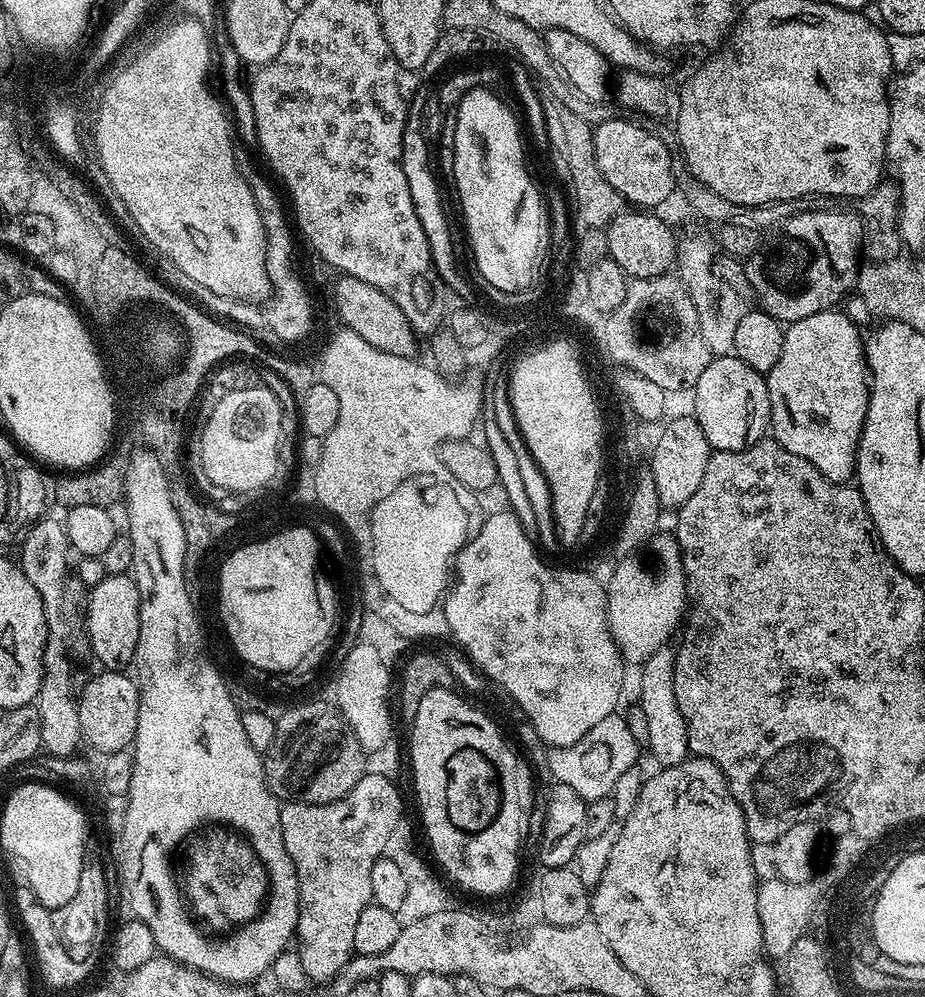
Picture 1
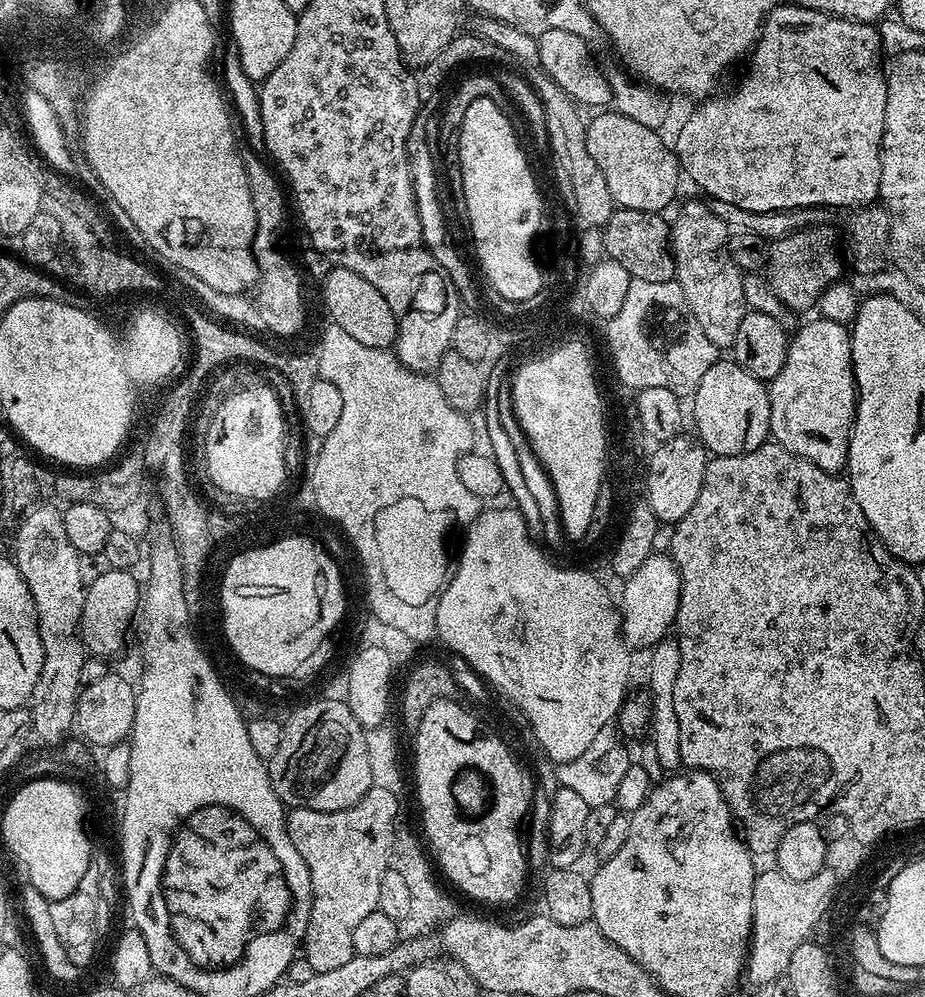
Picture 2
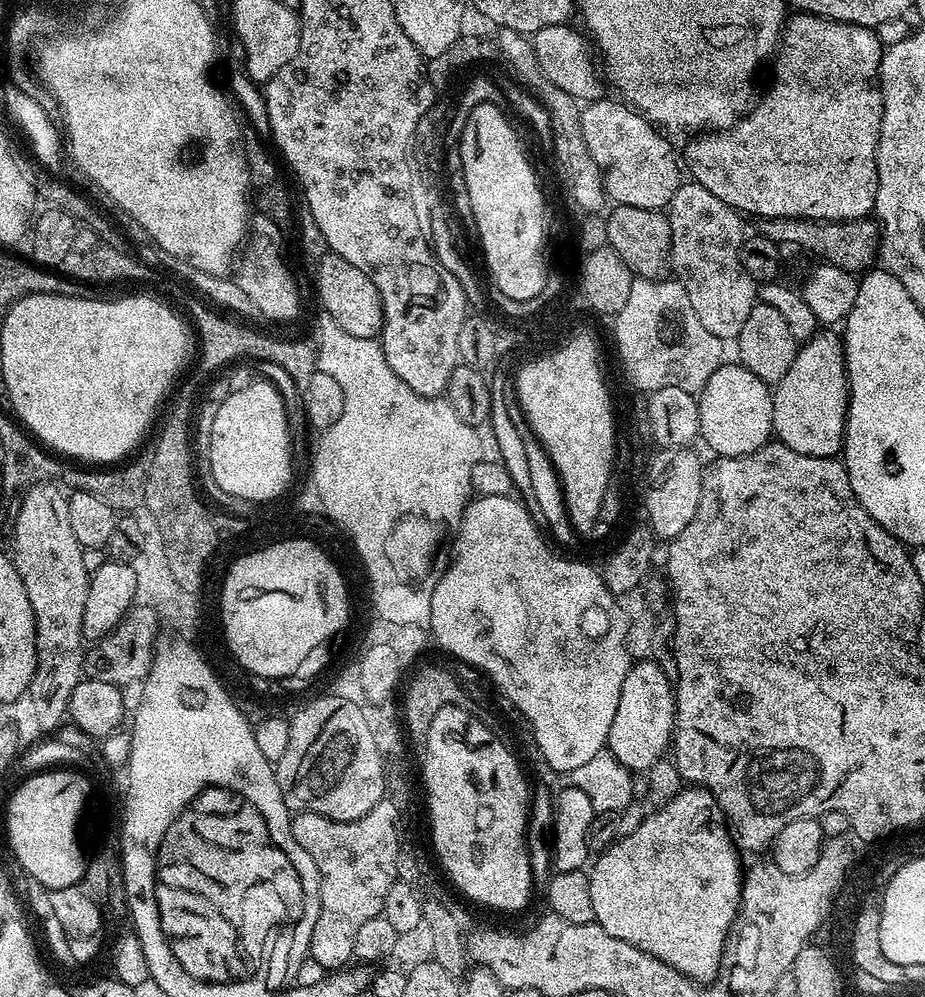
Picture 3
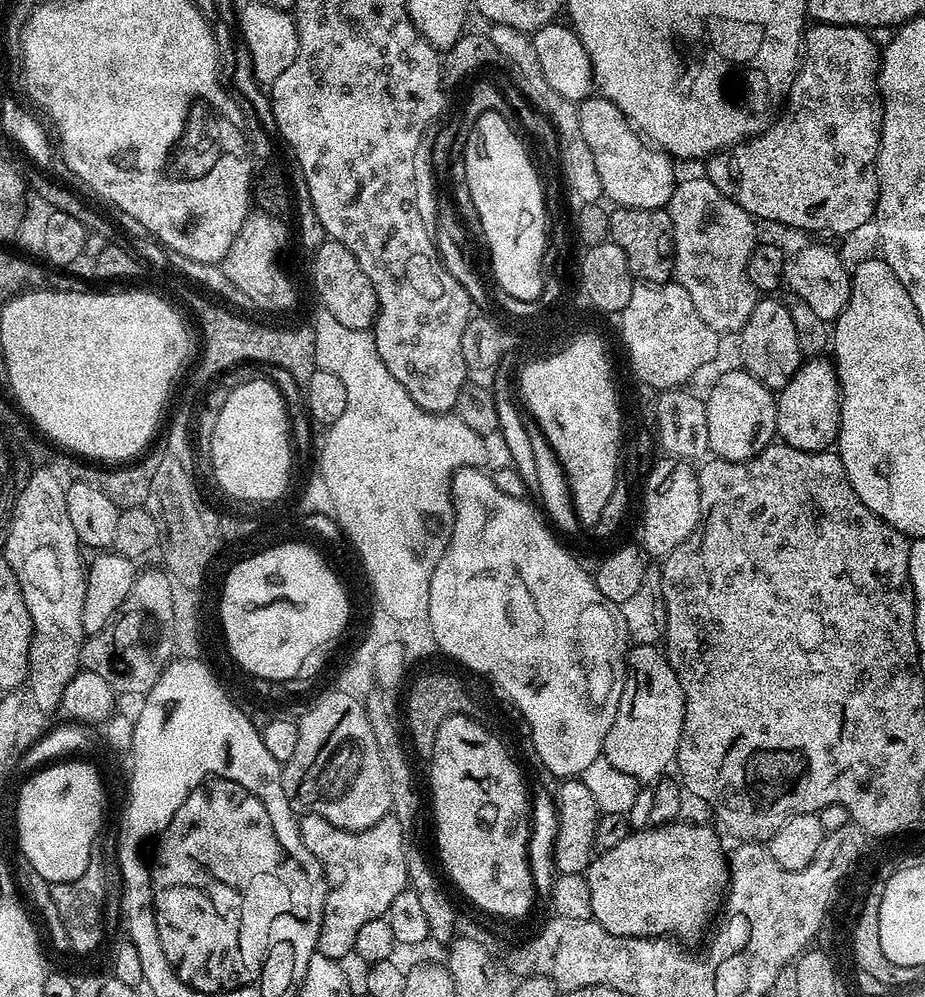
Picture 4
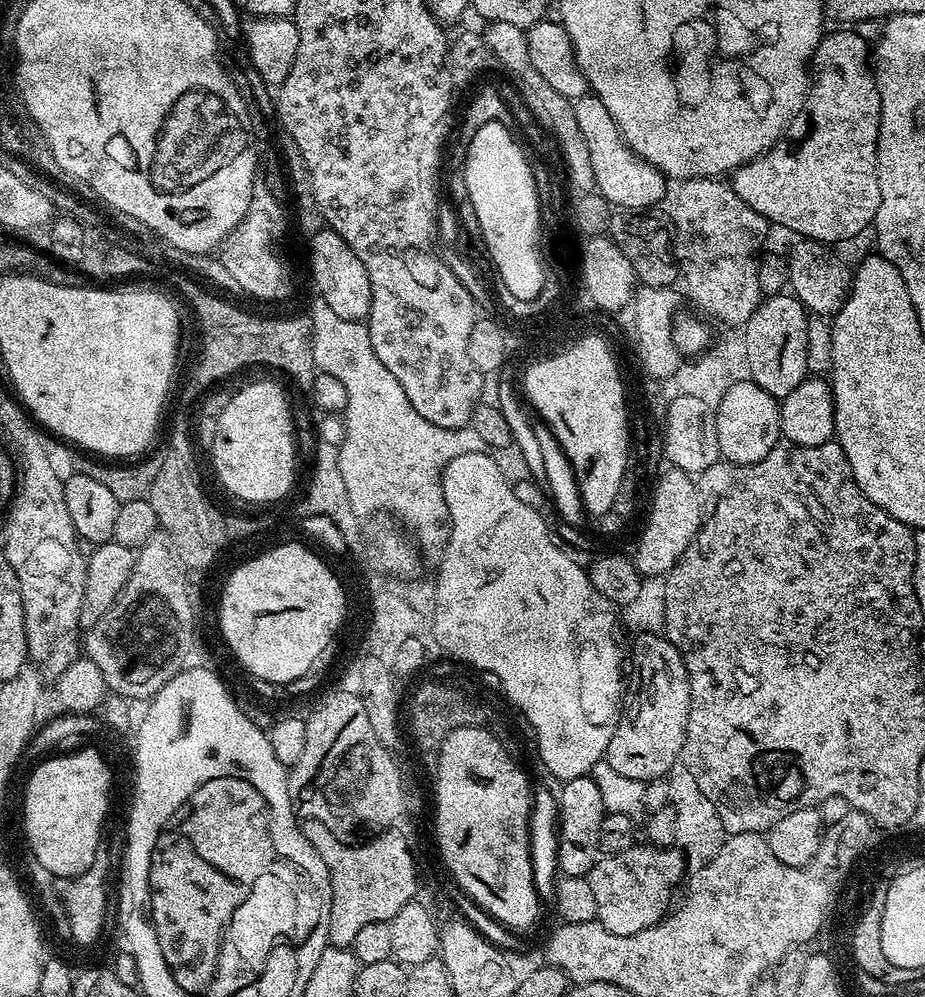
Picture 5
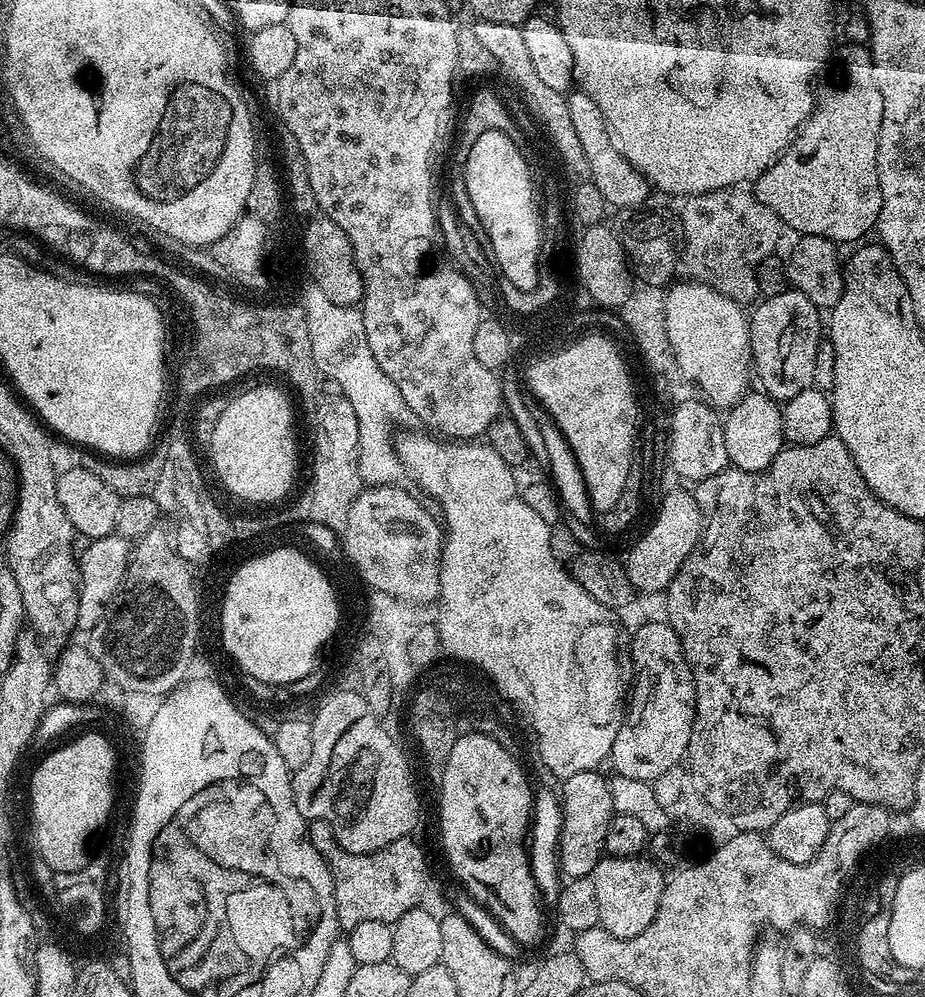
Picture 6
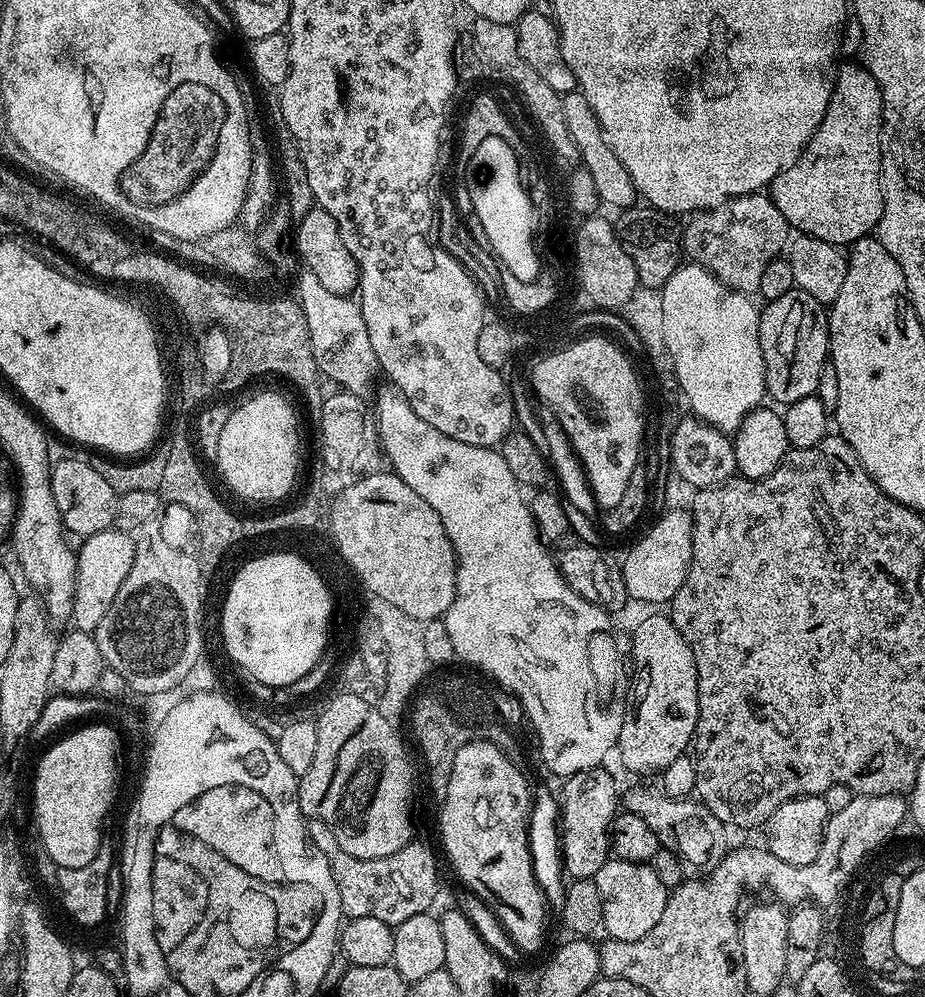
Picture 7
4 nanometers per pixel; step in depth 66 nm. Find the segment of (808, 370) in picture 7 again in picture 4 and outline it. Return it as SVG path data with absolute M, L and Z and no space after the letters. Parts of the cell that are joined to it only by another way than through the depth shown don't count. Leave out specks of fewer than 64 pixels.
M776 298L757 299L750 318L746 318L746 326L739 333L742 342L742 367L758 382L767 388L779 390L785 388L800 369L802 357L798 346L798 330L794 330L794 318L790 314L787 303Z

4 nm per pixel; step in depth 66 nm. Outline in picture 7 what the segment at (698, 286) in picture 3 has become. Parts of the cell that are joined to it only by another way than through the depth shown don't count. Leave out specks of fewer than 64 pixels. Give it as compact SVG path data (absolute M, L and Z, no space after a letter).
M768 194L736 196L717 208L695 213L689 220L682 228L682 248L687 259L701 264L735 292L745 294L759 289L766 266L785 251L790 240L786 218L782 218L782 210L774 206Z

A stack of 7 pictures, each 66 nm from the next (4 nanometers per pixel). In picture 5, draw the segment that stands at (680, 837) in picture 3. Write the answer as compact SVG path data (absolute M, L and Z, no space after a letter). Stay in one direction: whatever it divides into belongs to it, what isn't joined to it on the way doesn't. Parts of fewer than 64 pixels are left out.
M640 842L625 852L601 855L587 874L598 905L596 919L610 934L638 934L638 930L659 924L668 915L672 891L677 891L685 872L684 857L671 847L657 848Z

